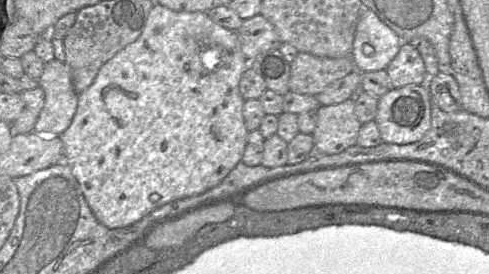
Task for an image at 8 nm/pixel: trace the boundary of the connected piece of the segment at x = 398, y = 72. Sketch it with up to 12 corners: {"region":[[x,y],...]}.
{"region":[[403,42],[386,68],[391,88],[420,85],[426,69]]}

